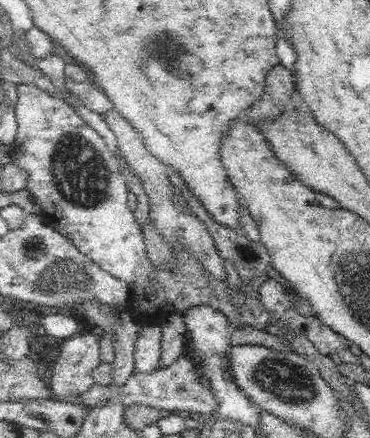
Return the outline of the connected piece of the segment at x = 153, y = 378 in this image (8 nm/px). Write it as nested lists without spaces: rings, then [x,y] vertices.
[[[186,350],[174,364],[162,369],[156,368],[149,373],[135,371],[121,387],[102,386],[95,382],[85,393],[81,394],[79,402],[87,407],[92,407],[115,398],[125,407],[132,406],[132,404],[144,404],[159,409],[179,411],[182,414],[188,412],[204,414],[205,417],[208,417],[208,414],[213,414],[218,408],[218,397],[214,395],[214,389],[207,389],[198,381],[199,370],[199,363]]]

